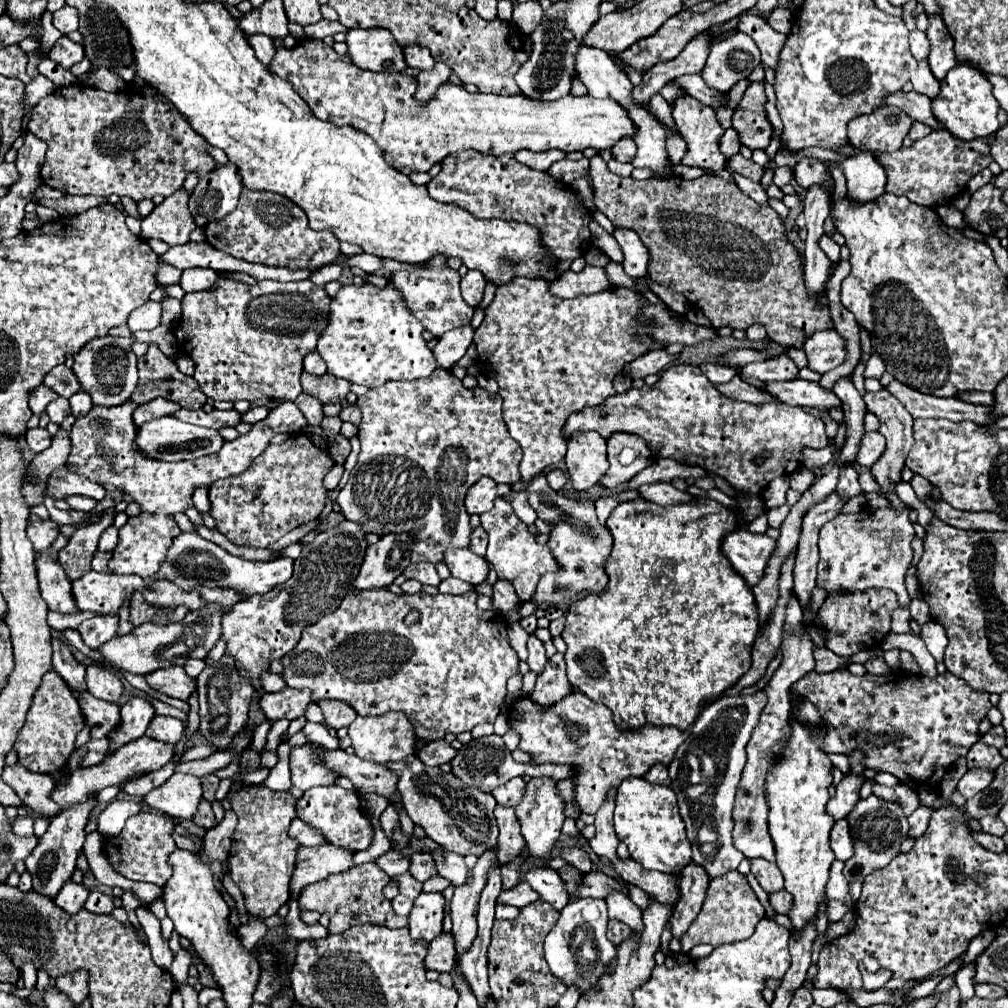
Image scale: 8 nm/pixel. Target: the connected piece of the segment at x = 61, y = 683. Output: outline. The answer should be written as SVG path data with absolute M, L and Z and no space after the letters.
M49 670L37 688L37 694L33 694L33 704L27 712L23 728L19 730L15 742L15 752L19 756L17 764L39 774L53 774L61 770L69 754L75 750L75 738L83 726L85 722L79 710L79 702L71 694L65 680L61 680L57 672Z

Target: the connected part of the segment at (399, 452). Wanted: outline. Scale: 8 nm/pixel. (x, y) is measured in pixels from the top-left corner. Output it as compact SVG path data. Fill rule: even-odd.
M437 368L431 376L421 380L389 382L359 396L357 406L363 416L359 424L361 452L355 470L337 496L343 516L357 522L363 532L375 532L379 536L389 532L415 534L417 544L411 552L411 562L427 560L437 564L443 560L447 548L467 548L473 528L463 498L469 486L483 476L505 484L515 484L521 478L521 446L509 436L501 404L499 394L491 394L481 386L465 388L461 380L445 368Z

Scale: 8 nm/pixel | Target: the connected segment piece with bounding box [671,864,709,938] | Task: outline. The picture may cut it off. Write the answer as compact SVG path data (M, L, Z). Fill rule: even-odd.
M687 864L681 872L681 898L675 904L673 916L671 916L671 934L675 938L681 938L683 932L691 926L691 922L697 918L701 904L705 900L705 892L709 886L709 876L699 864Z

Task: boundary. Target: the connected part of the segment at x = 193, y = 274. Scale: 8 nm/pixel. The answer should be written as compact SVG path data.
M195 266L195 268L183 270L183 276L181 276L181 280L179 280L179 286L181 286L185 292L207 290L207 288L213 288L215 278L217 278L217 272L215 272L215 270Z

